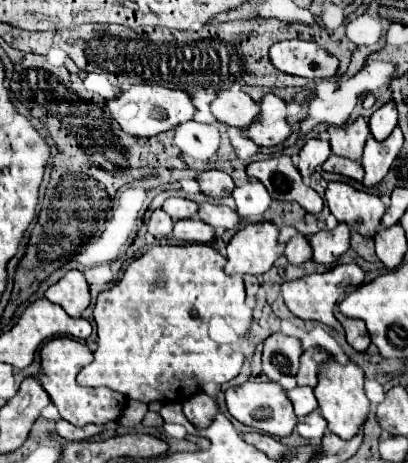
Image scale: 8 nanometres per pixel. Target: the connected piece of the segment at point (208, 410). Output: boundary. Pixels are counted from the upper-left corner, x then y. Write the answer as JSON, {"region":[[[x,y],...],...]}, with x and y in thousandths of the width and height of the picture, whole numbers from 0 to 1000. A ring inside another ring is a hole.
{"region":[[[498,844],[451,864],[451,894],[480,924],[510,924],[534,890],[534,877],[520,857]]]}

